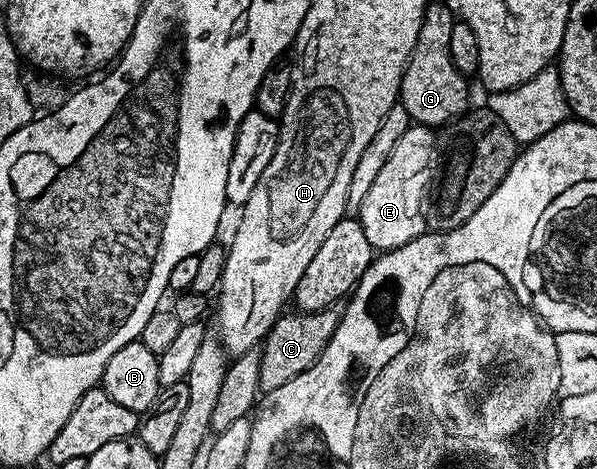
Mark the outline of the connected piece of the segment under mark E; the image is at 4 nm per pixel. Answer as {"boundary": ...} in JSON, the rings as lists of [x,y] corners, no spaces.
{"boundary":[[[410,124],[395,148],[391,148],[391,156],[387,156],[387,164],[383,164],[367,196],[363,196],[359,221],[374,251],[394,250],[426,233],[423,203],[426,201],[425,185],[429,182],[429,165],[433,162],[433,134],[428,126]]]}

